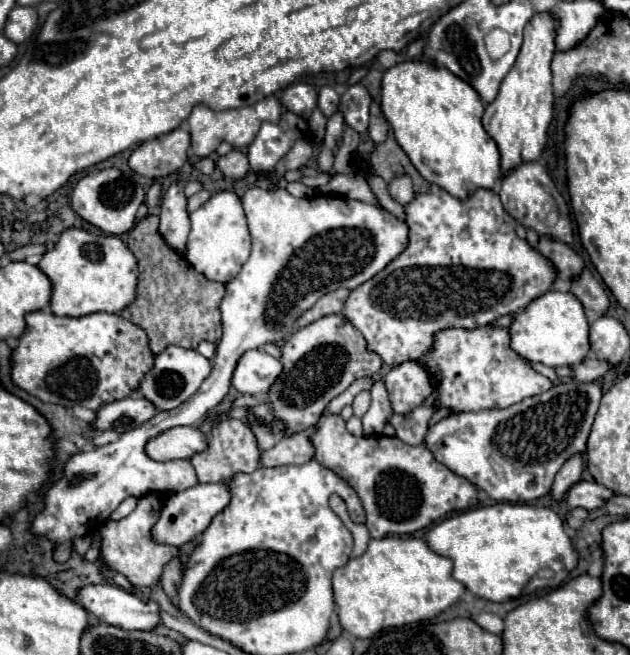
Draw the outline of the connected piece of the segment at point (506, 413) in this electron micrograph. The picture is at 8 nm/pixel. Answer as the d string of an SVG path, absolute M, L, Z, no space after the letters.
M565 381L507 409L449 415L429 427L425 445L439 463L469 479L493 499L527 503L547 495L561 465L573 453L585 451L599 401L601 387L597 383Z

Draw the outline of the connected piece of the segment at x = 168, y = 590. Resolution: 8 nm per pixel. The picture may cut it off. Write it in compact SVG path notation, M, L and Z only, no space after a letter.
M180 555L173 558L167 565L165 565L163 570L163 575L161 577L161 584L163 590L168 595L168 597L174 600L177 596L177 587L182 580L182 565L180 560Z

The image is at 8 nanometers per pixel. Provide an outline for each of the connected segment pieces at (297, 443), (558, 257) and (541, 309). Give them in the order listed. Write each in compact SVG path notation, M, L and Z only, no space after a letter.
M307 429L295 433L291 437L281 437L277 445L269 451L263 451L263 467L281 467L281 465L303 465L313 459L313 443L311 433L315 429Z
M549 235L539 237L537 251L555 263L559 279L571 279L583 269L583 259L567 243L557 243L555 239L549 239Z
M551 289L545 295L537 297L527 305L527 309L515 315L509 333L511 333L511 347L519 357L523 357L525 361L543 363L547 367L577 365L591 351L589 323L581 301L573 293L561 293Z

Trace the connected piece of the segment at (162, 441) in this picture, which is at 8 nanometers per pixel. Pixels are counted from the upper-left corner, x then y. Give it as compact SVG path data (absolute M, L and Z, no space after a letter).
M173 427L147 443L147 455L155 461L191 459L205 447L207 435L199 427Z

